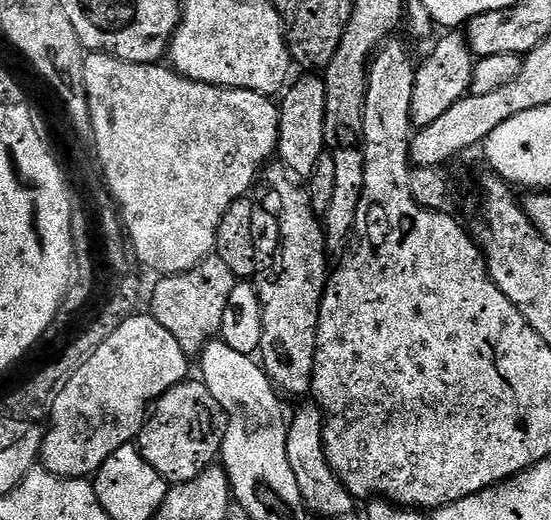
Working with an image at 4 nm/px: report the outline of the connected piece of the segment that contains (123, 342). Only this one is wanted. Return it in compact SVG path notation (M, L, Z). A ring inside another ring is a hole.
M143 311L138 317L126 317L119 327L115 327L115 331L111 331L111 335L107 335L107 339L103 339L99 351L95 351L95 355L91 355L83 367L76 369L59 391L41 438L40 468L56 477L92 478L97 469L103 467L103 463L107 463L115 451L119 451L119 447L132 445L138 440L151 406L168 389L174 389L190 376L189 365L191 358L179 347L178 340L148 312Z

